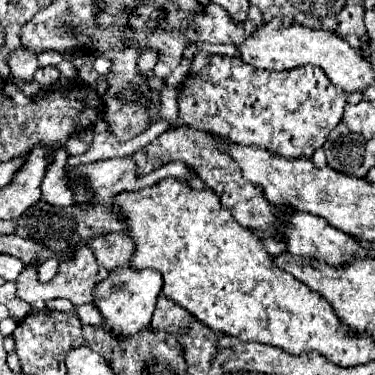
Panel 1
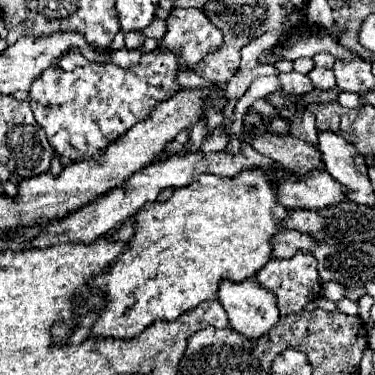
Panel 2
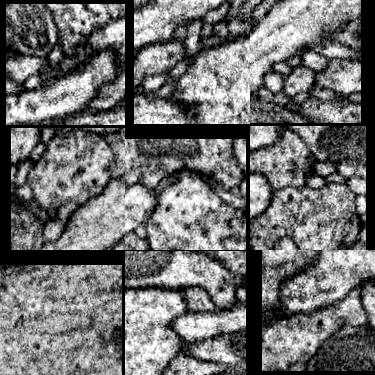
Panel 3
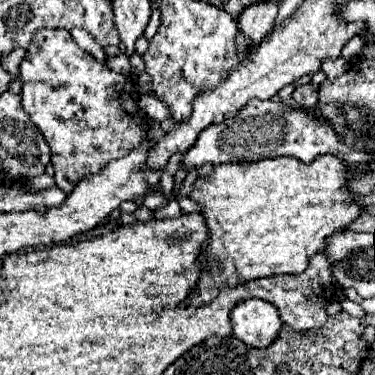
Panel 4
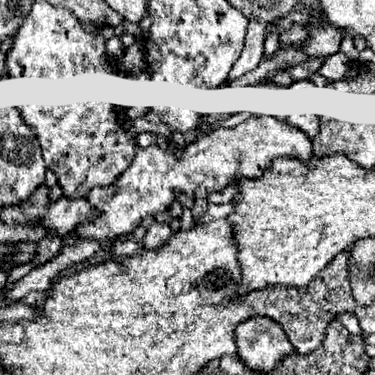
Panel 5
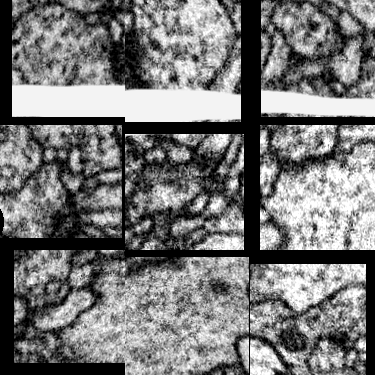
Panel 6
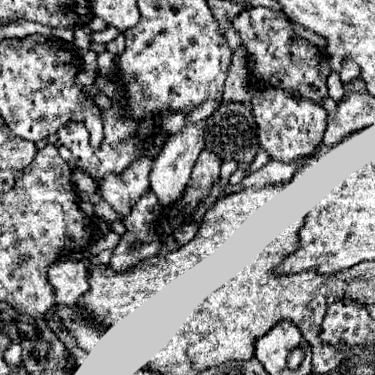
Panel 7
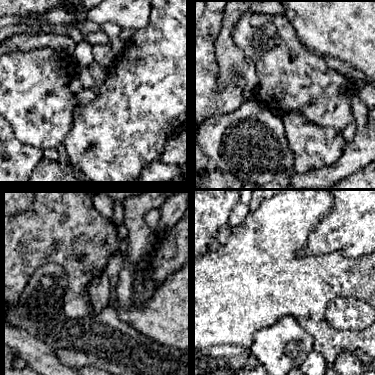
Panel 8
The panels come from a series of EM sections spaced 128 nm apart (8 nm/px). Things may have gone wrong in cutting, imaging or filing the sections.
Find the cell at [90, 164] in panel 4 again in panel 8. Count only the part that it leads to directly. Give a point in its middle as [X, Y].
[29, 88]

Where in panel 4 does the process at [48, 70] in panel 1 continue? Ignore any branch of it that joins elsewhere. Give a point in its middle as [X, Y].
[305, 96]

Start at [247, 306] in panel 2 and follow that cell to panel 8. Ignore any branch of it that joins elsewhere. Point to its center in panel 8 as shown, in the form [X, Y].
[285, 346]

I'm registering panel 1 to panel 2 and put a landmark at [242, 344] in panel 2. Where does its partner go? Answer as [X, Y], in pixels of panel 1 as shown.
[132, 344]

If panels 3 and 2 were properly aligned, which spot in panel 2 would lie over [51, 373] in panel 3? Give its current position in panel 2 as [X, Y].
[55, 359]

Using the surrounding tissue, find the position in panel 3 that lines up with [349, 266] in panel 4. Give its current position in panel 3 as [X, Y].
[339, 141]

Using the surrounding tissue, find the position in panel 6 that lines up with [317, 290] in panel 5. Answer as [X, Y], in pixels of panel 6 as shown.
[309, 319]

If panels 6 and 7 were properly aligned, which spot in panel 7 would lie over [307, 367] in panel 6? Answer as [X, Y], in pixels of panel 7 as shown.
[322, 334]

